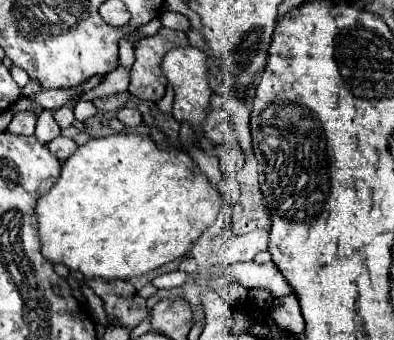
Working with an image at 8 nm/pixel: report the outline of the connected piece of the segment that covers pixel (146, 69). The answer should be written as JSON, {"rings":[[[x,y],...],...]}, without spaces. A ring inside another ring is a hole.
{"rings":[[[160,28],[156,36],[144,38],[136,44],[136,62],[130,74],[130,94],[140,100],[158,102],[166,92],[166,78],[162,74],[162,58],[178,46],[188,46],[184,32]]]}

